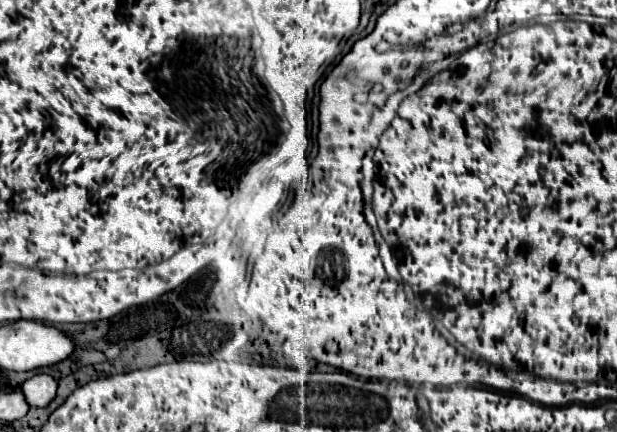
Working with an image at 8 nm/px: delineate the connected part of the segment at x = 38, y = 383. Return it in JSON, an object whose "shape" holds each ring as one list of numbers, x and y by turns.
{"shape":[[35,375,21,385,29,407,47,407,57,391,57,381,49,375]]}

